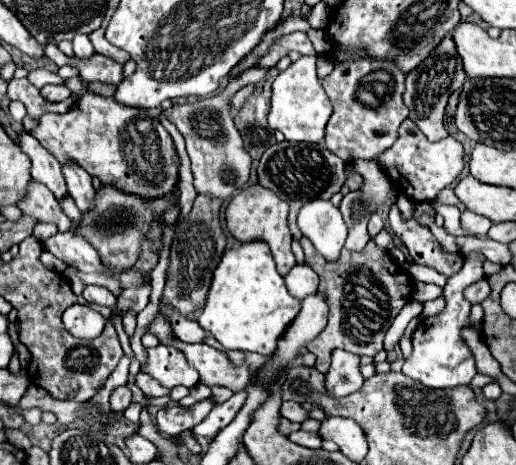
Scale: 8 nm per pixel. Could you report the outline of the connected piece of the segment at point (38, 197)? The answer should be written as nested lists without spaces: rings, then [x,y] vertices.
[[[31,182],[29,194],[23,202],[19,202],[19,208],[21,208],[23,216],[31,216],[37,222],[53,222],[53,224],[57,224],[57,228],[61,232],[65,232],[73,226],[73,222],[63,214],[63,210],[57,204],[57,198],[45,184]]]

